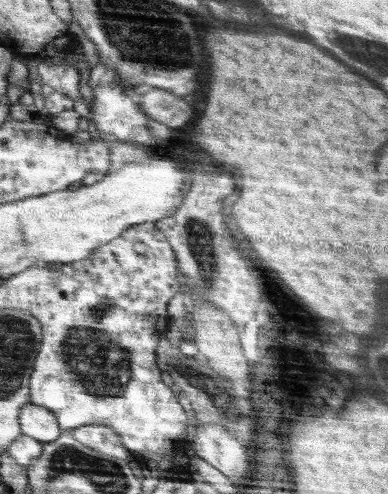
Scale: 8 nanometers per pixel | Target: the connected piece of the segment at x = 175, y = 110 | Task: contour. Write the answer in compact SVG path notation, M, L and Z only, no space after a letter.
M144 88L144 94L140 98L140 107L150 119L158 123L164 123L172 128L184 126L194 110L176 94L170 92L158 92L157 88Z

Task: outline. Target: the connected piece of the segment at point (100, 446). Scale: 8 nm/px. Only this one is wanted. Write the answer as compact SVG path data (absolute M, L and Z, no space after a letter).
M90 424L90 426L78 426L71 432L78 442L90 446L92 450L116 458L122 458L122 460L127 460L128 456L130 456L128 450L124 448L124 444L120 442L120 436L112 428L108 428L108 426Z

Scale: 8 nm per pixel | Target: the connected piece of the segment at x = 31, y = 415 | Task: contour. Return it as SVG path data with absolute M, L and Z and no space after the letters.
M31 402L20 411L19 420L23 434L42 443L54 442L62 431L52 411Z

